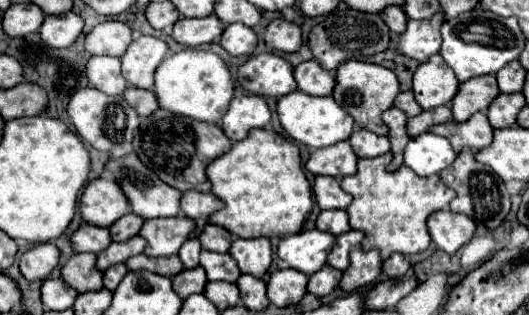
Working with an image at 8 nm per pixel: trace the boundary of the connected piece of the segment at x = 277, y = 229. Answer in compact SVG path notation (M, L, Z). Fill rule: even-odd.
M251 129L245 139L233 143L225 155L207 165L207 177L211 191L225 203L221 211L209 217L209 223L221 225L241 239L297 233L313 207L311 185L301 171L299 149L275 131Z

